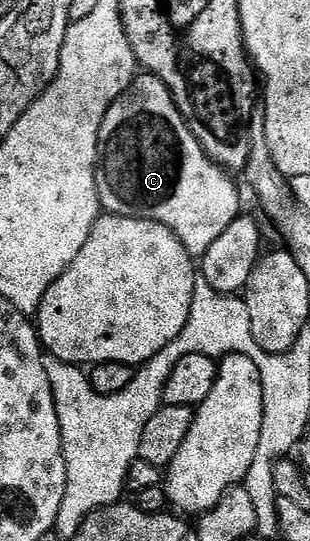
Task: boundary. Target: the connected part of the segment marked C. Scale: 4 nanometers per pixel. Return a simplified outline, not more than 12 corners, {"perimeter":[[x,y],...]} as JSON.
{"perimeter":[[158,76],[107,110],[106,213],[200,258],[242,211]]}

